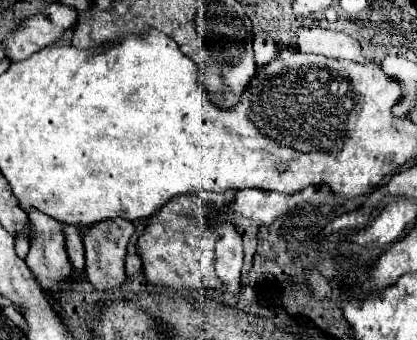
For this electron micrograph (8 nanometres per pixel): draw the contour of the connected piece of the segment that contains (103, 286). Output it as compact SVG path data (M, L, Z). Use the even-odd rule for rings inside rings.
M104 220L86 230L84 234L86 278L90 280L90 284L94 284L96 290L112 290L126 282L124 258L126 258L126 246L132 234L134 234L134 224L128 220Z

